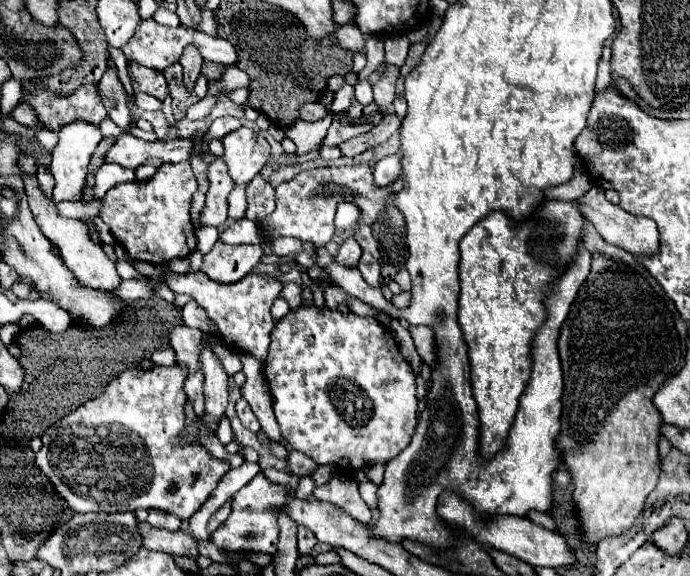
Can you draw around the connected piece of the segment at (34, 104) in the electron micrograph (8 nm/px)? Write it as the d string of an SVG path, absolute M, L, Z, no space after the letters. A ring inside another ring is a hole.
M25 81L23 83L23 95L25 95L25 103L33 109L37 121L41 127L59 133L61 127L75 123L75 121L85 121L85 123L93 123L95 127L99 127L99 123L103 119L109 117L99 93L97 93L97 85L95 83L87 83L81 85L79 89L75 89L71 95L57 95L55 91L49 91L49 87L41 87L41 83L33 83L33 81Z

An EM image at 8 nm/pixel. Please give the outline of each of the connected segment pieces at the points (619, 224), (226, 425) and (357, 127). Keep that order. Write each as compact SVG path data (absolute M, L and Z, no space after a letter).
M593 185L585 195L581 195L577 199L577 207L581 209L581 215L585 221L593 223L593 227L597 229L597 233L611 245L617 245L629 253L635 255L653 255L657 253L657 245L659 245L659 231L657 225L647 219L647 217L633 217L627 211L623 211L619 205L611 205L605 195L603 189L599 189L597 185Z
M227 417L221 419L219 429L217 429L217 437L219 437L219 441L221 441L223 445L227 445L229 441L233 441L233 429L231 429L231 421L229 421Z
M357 99L351 101L351 107L343 113L333 113L331 127L325 137L325 145L339 145L347 139L353 139L361 133L369 133L373 127L383 123L385 113L377 103L361 105Z

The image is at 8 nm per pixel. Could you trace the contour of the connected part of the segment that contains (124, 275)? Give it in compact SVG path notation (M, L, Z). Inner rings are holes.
M119 261L115 267L117 267L117 271L119 271L121 281L133 279L133 277L135 277L135 279L143 279L143 277L145 277L145 275L141 275L141 273L137 273L137 271L135 271L135 269L133 269L133 267L127 263L127 261Z

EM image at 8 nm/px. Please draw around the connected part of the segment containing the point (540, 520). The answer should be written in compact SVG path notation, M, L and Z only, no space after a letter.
M530 511L527 517L536 524L539 524L541 526L544 525L543 527L545 527L546 529L549 529L551 531L556 530L556 525L553 519L551 519L551 516L549 516L549 514L547 513Z

